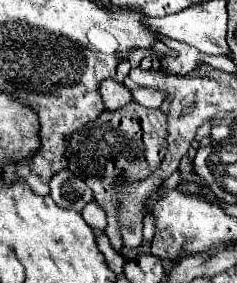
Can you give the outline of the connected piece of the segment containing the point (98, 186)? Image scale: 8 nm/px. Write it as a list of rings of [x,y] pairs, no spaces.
[[[131,100],[127,106],[109,112],[105,110],[99,118],[85,124],[83,132],[75,132],[69,140],[69,170],[85,180],[93,190],[95,200],[107,212],[107,236],[111,246],[121,252],[121,234],[117,228],[117,208],[113,184],[117,180],[143,180],[157,170],[165,156],[165,114],[159,108],[145,108]]]

